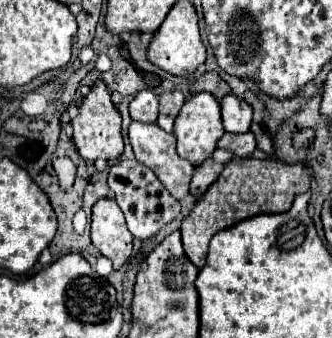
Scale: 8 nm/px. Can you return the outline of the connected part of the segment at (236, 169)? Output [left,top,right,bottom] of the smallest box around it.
[180,157,312,269]

